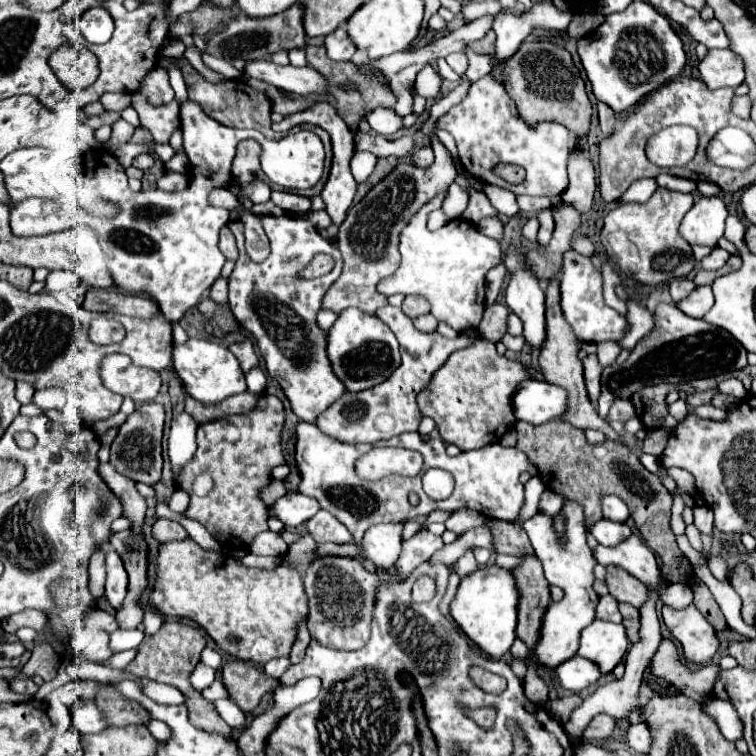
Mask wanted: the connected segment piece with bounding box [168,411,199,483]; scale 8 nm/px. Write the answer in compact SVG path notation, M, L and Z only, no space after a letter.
M181 411L172 420L168 439L168 455L171 465L173 465L173 483L175 483L175 475L181 471L181 467L185 463L189 463L195 455L197 427L199 425L195 423L195 419L191 419L191 415L187 415L185 411Z

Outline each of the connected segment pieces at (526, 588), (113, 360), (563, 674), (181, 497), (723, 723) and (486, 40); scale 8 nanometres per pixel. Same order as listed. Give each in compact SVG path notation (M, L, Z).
M523 557L523 565L515 571L517 587L519 587L519 623L517 637L531 649L535 647L535 639L539 639L539 623L543 619L543 611L547 611L551 603L549 583L543 575L541 561L537 557Z
M109 355L107 359L103 359L103 363L101 363L101 379L103 379L107 389L111 389L113 393L119 393L123 397L131 397L135 403L153 401L157 397L157 393L159 393L159 387L161 387L161 377L159 377L157 371L137 367L125 355Z
M579 655L571 657L569 661L561 663L557 669L555 669L561 685L573 693L579 693L583 689L587 689L589 685L593 685L599 677L601 677L601 671L597 667L597 663L589 661L589 659L583 659Z
M177 491L177 493L173 493L171 503L169 503L169 507L171 507L173 511L181 513L181 511L185 511L187 505L189 505L189 495L187 495L187 491Z
M709 697L703 703L703 707L711 717L715 717L715 721L719 723L719 729L727 741L735 743L743 737L743 723L741 723L741 719L739 719L739 715L729 699Z
M489 31L483 39L475 41L475 43L469 43L469 47L475 51L475 53L489 53L491 57L495 55L495 47L493 47L493 31Z

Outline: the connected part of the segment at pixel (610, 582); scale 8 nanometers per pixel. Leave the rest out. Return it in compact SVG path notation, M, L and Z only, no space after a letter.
M607 567L607 587L609 593L619 601L619 603L629 603L633 607L641 607L643 603L647 603L647 595L649 589L637 581L635 577L631 577L627 571L623 571L621 567Z

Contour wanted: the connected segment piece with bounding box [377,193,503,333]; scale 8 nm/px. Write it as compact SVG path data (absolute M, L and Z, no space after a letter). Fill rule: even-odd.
M447 193L437 195L411 217L411 223L407 223L403 235L399 235L401 265L391 277L377 285L377 291L387 297L395 293L421 295L431 303L431 315L437 321L447 323L457 333L463 333L479 327L485 311L485 275L493 265L503 261L503 253L495 239L483 237L473 223L461 217L449 221L437 231L429 231L429 211L441 208L445 197Z

